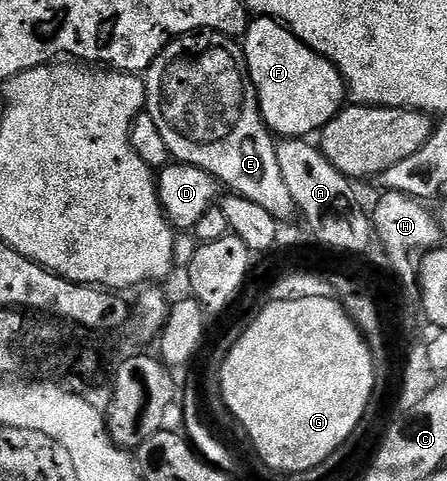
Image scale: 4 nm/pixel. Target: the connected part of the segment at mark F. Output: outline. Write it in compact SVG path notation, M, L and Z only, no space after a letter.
M267 17L253 18L242 36L242 46L252 84L260 98L260 118L264 120L273 136L285 139L312 137L323 131L324 126L340 114L346 103L346 88L340 70L326 56L307 47L280 20Z

